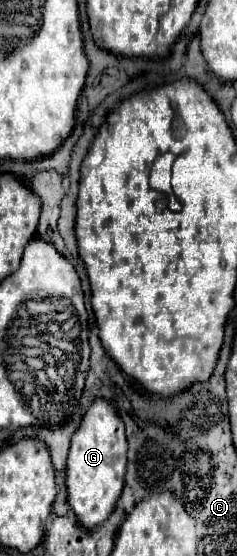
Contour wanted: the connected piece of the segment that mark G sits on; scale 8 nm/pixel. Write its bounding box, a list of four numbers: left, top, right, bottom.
[66,397,126,527]

